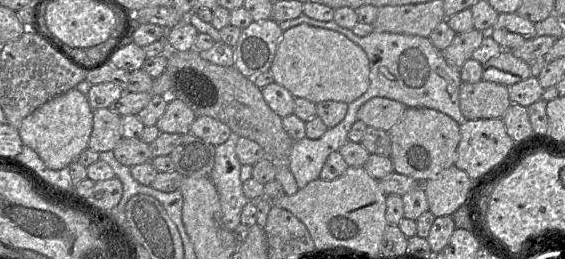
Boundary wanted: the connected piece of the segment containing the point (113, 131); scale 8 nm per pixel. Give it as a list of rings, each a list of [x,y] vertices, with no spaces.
[[[108,108],[93,110],[93,128],[88,148],[98,153],[113,151],[123,138],[121,118]]]

